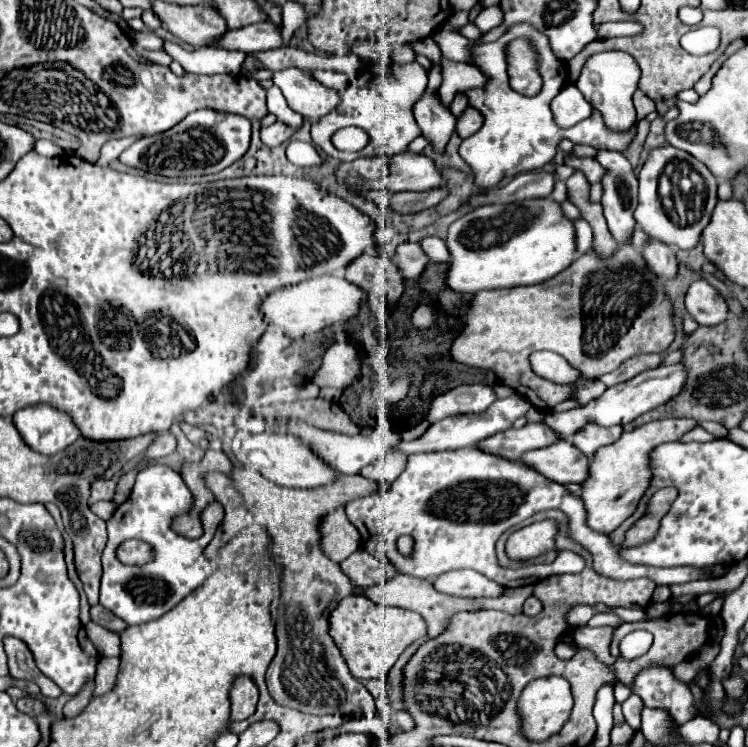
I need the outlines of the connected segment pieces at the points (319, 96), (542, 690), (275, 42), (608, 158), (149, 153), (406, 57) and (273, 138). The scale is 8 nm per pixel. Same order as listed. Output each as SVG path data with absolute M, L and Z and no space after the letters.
M300 68L278 70L272 80L282 90L288 106L312 124L330 114L338 104L338 94L334 90L324 88Z
M548 676L532 680L522 694L544 694L544 702L528 702L516 704L516 712L520 714L520 728L562 728L572 712L572 692L566 678Z
M268 22L250 24L250 26L236 28L236 30L226 30L218 40L212 42L214 48L240 50L240 52L246 52L246 54L280 48L280 44L282 44L280 30L276 30Z
M598 150L596 160L608 170L608 174L602 178L602 184L604 184L602 206L604 206L604 218L608 220L608 228L618 244L630 244L634 224L636 224L632 214L638 204L638 180L634 176L634 170L632 170L630 162L624 158L624 154L616 152L616 150Z
M192 112L188 114L176 128L168 132L146 136L136 140L130 148L120 154L120 162L148 174L170 176L170 178L190 178L190 176L206 176L216 174L228 166L232 166L240 156L248 152L250 144L250 120L240 116L228 116L224 112Z
M404 45L402 51L394 52L393 62L397 64L406 64L415 61L416 54L412 51L412 45Z
M276 122L276 124L272 124L272 126L260 130L260 138L262 138L262 142L264 142L268 148L280 146L280 144L286 142L292 134L294 134L292 128L284 126L284 124L280 124L280 122Z

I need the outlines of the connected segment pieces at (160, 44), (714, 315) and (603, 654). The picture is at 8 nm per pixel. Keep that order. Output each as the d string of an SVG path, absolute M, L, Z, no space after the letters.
M138 32L132 42L138 50L164 50L164 40L154 32Z
M704 278L688 288L686 310L698 326L716 326L728 318L726 300Z
M600 626L596 628L580 627L575 629L575 641L580 648L585 648L594 652L596 658L602 664L612 666L614 658L608 654L610 642L612 642L612 634L616 630L616 626Z

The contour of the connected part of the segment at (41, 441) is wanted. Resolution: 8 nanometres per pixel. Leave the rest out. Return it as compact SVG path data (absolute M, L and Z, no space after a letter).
M46 404L16 412L14 426L32 450L50 458L80 438L72 420L68 420L64 412L56 412Z

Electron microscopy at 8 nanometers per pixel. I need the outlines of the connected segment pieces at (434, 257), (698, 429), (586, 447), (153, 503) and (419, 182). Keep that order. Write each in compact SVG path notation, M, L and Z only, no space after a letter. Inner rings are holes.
M428 236L428 238L422 238L420 240L420 248L422 252L428 256L430 262L448 262L448 248L444 244L444 240L440 238L434 238L434 236Z
M694 426L690 432L686 432L680 440L684 440L684 442L692 442L692 440L696 440L696 442L708 442L708 440L712 440L714 436L712 434L708 434L702 426Z
M592 424L592 428L584 428L584 432L578 432L578 436L572 438L572 444L584 452L584 456L592 458L594 452L602 446L608 446L612 442L616 442L622 434L622 428L596 428L596 424Z
M150 466L136 476L136 484L124 504L120 504L114 516L107 521L108 540L102 552L101 564L104 574L100 581L100 604L122 618L126 624L142 624L146 620L154 620L168 612L172 604L180 602L192 590L202 586L208 576L214 572L214 564L204 558L202 550L212 540L218 524L224 518L224 508L218 502L210 502L200 518L204 526L204 534L196 540L180 538L170 530L170 522L176 514L184 512L192 504L192 494L186 488L184 480L178 472L168 466ZM128 538L146 540L154 546L156 558L146 566L124 566L116 557L116 548ZM122 576L122 582L118 582ZM140 608L140 620L138 620Z
M400 152L388 158L388 176L386 190L404 192L404 190L428 190L444 186L444 178L434 162L420 154Z

